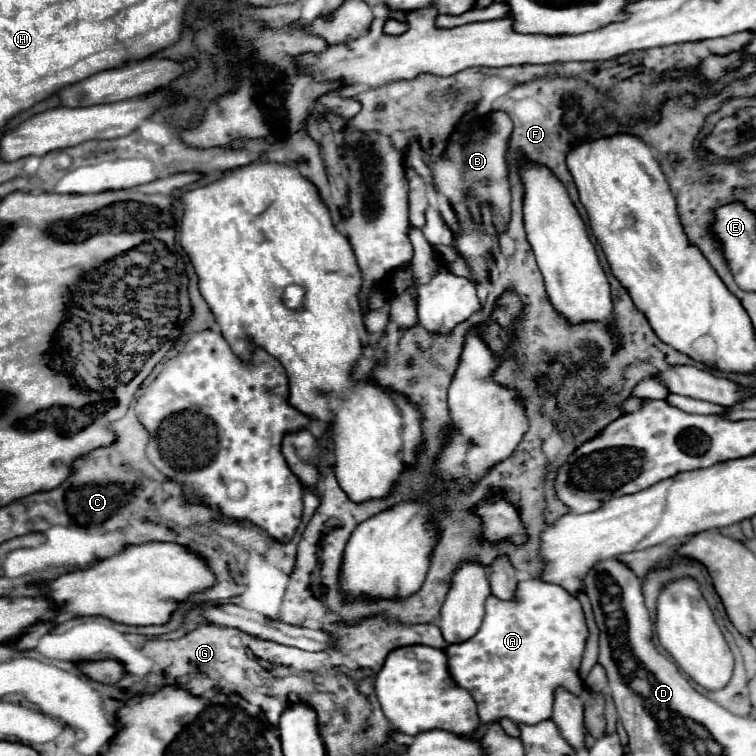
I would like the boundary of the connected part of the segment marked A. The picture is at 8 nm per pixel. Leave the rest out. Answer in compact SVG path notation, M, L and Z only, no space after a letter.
M538 579L520 581L516 593L510 601L502 601L490 595L484 603L484 621L470 641L454 643L446 647L450 677L466 689L478 705L478 715L482 723L500 723L500 719L510 719L516 725L534 725L550 719L554 703L554 691L558 687L568 689L574 695L584 693L578 669L588 639L586 617L582 605L576 597L570 597L566 589L552 583L542 583Z

